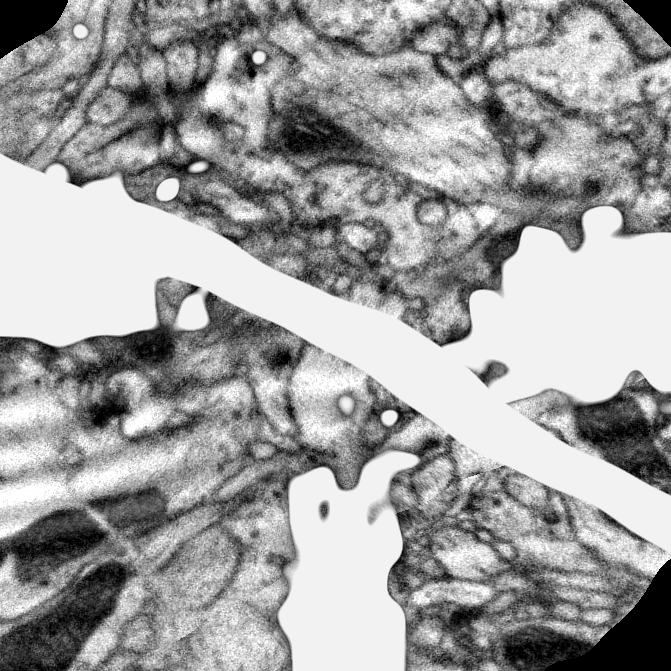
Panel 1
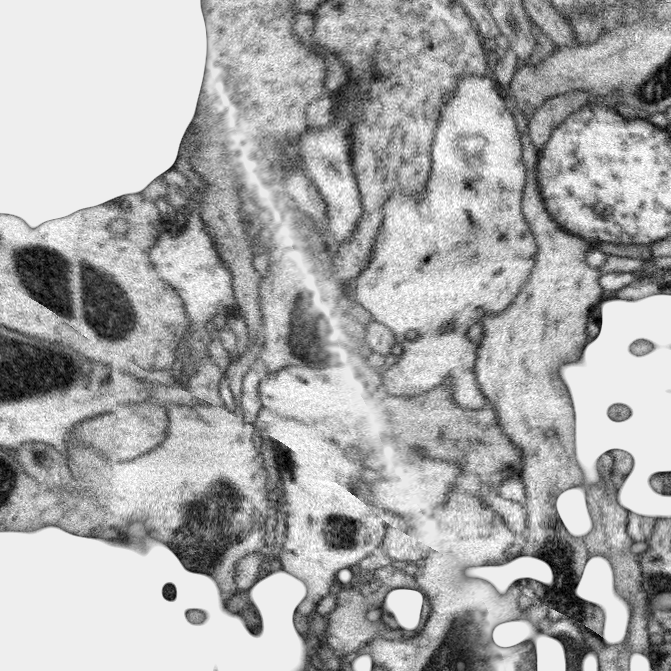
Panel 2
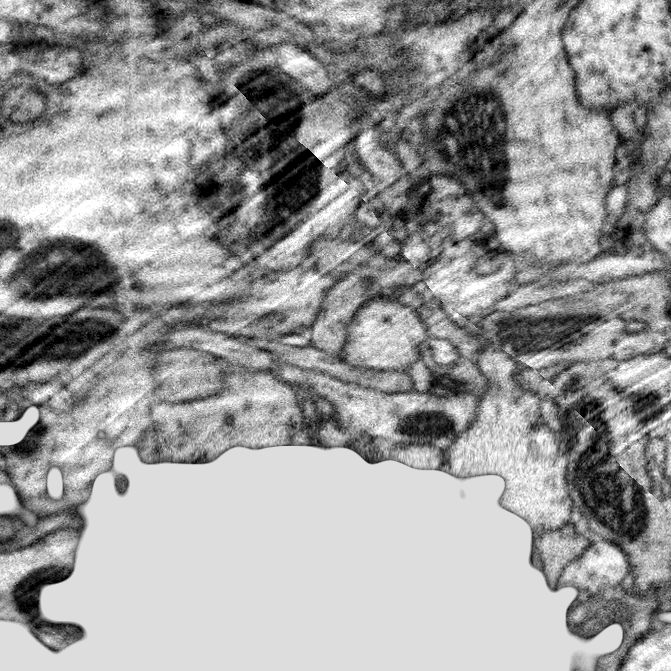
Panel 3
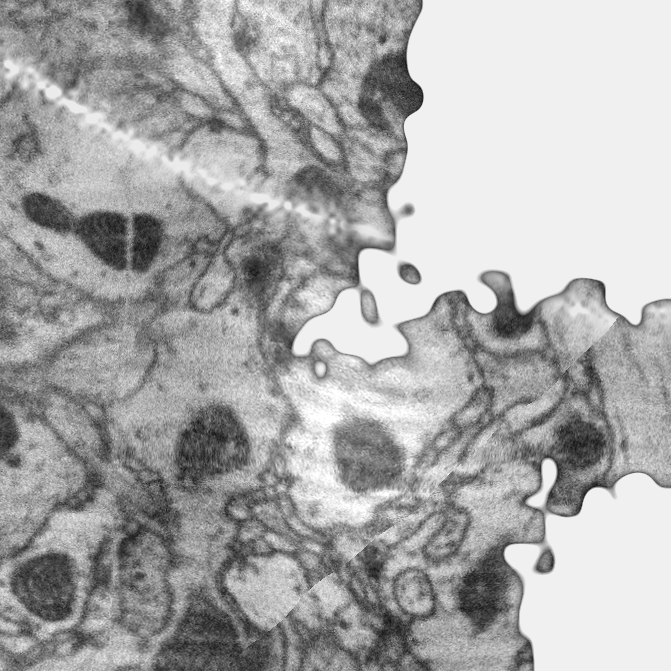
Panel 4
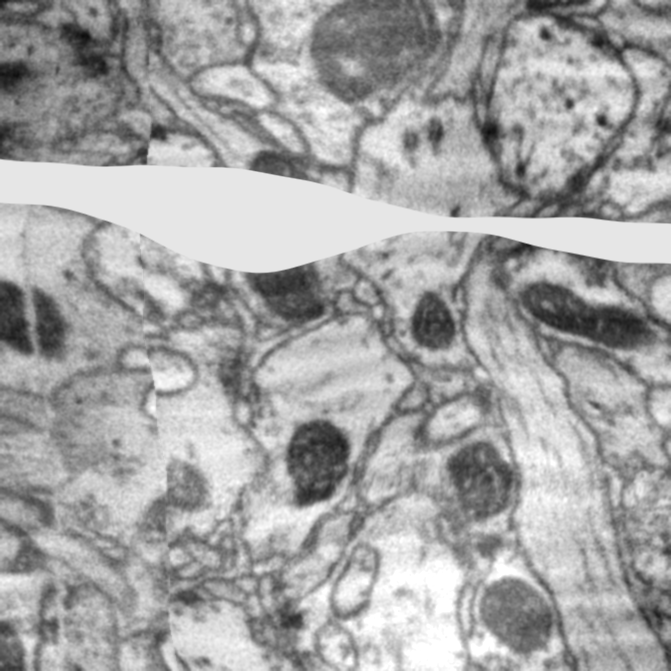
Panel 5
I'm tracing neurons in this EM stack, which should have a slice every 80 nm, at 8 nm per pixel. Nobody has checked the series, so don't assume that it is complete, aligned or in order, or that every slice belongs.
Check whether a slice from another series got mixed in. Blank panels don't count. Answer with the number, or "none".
none

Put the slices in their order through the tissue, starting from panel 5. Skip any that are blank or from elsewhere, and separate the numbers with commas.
5, 4, 2, 1, 3

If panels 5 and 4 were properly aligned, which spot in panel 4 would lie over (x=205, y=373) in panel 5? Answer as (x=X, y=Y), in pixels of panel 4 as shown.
(x=241, y=284)

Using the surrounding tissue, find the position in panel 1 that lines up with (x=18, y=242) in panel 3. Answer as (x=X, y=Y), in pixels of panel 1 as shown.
(x=0, y=557)

